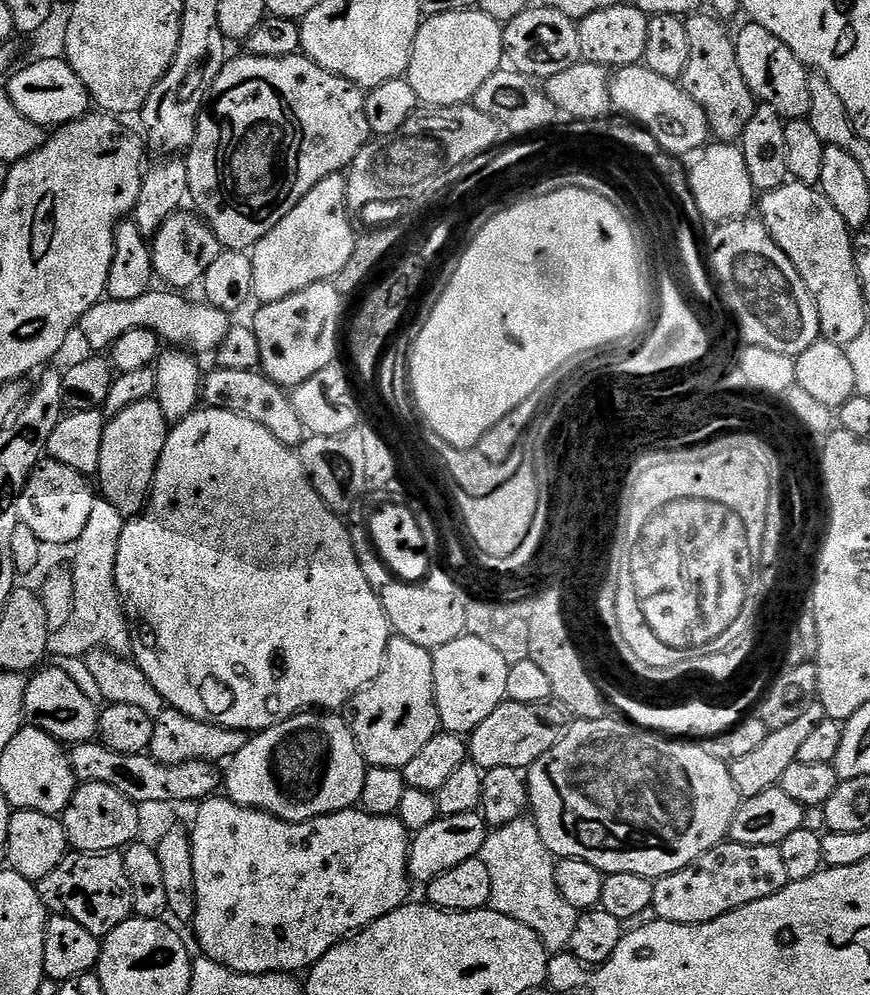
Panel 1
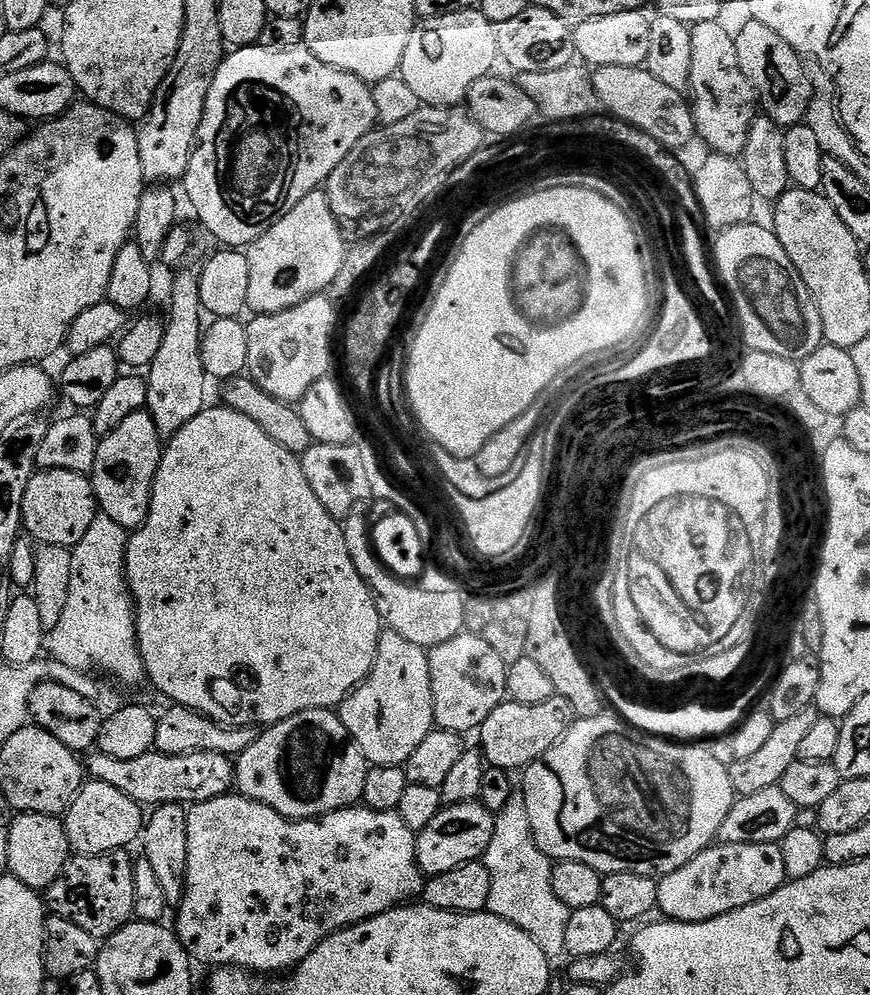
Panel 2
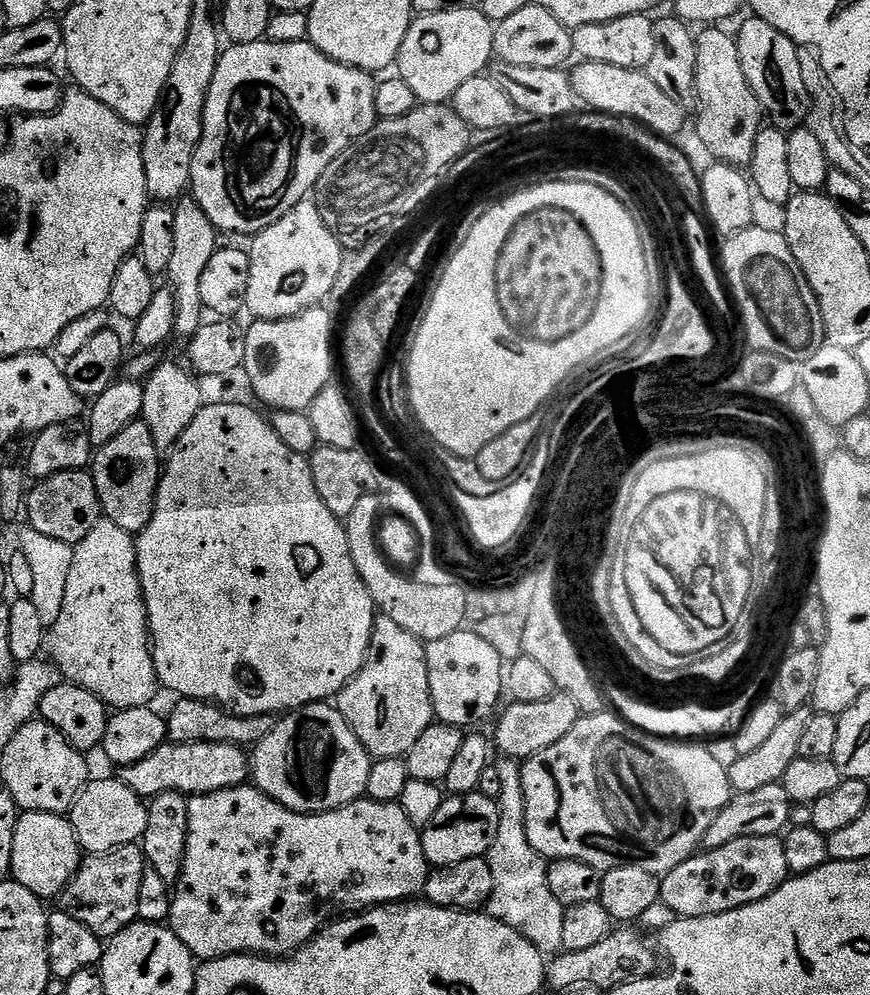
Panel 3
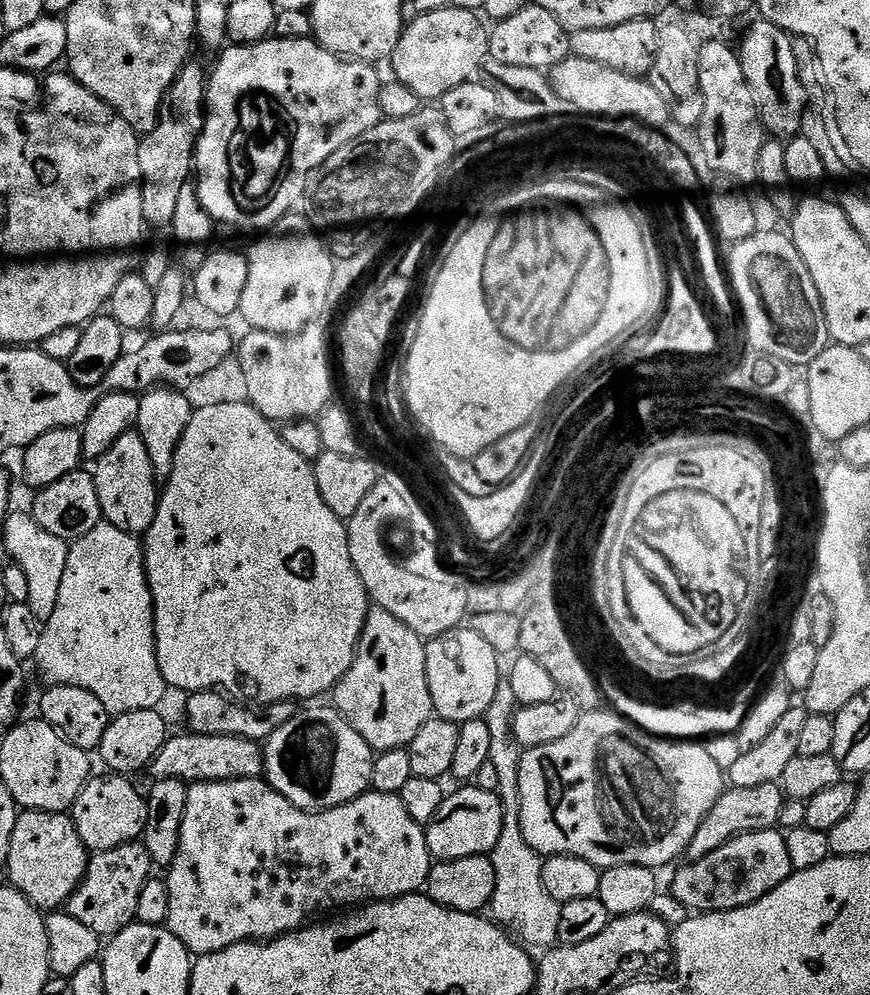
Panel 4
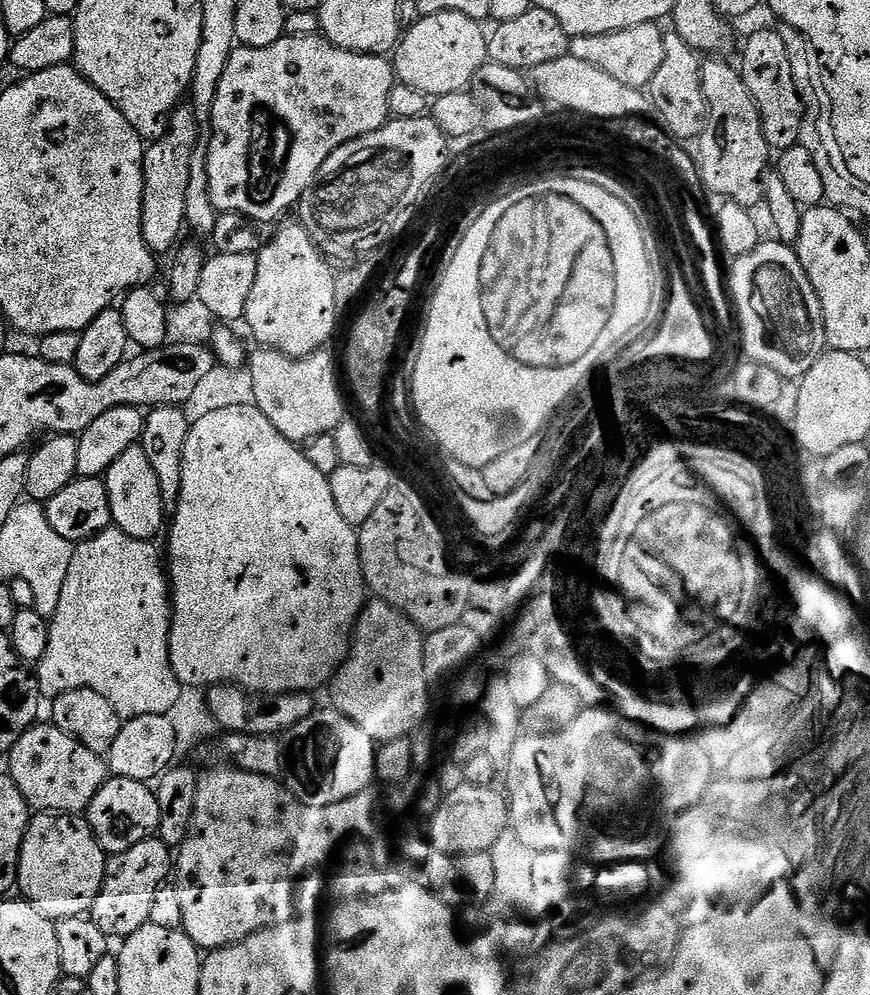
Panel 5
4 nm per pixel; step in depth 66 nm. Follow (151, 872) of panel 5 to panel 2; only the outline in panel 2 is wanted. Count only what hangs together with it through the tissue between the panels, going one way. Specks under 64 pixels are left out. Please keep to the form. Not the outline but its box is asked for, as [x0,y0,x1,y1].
[43,850,134,936]

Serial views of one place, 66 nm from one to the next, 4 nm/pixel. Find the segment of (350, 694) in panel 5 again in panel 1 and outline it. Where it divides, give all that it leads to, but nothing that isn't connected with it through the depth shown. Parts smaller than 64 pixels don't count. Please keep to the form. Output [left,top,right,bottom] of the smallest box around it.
[350,635,441,769]

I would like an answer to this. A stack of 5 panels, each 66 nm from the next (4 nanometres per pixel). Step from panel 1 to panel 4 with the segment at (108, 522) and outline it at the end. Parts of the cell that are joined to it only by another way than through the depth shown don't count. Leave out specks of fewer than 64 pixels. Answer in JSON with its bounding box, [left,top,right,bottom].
[34,522,169,717]

